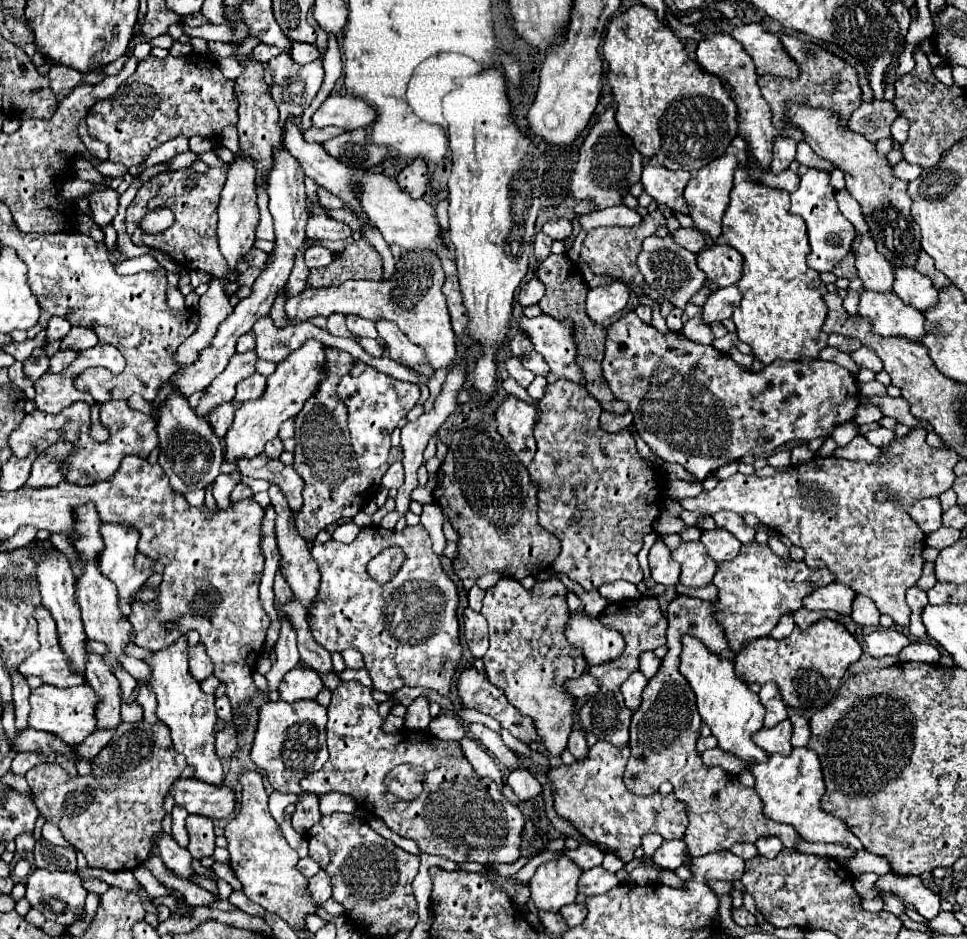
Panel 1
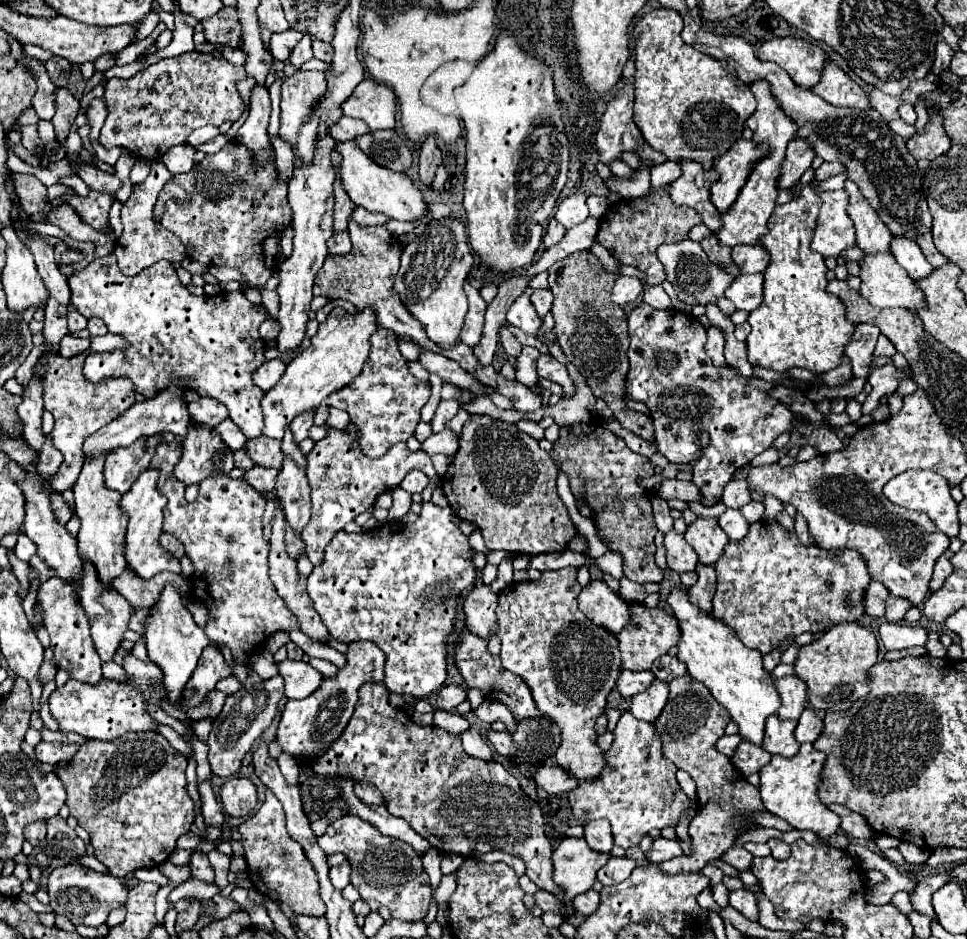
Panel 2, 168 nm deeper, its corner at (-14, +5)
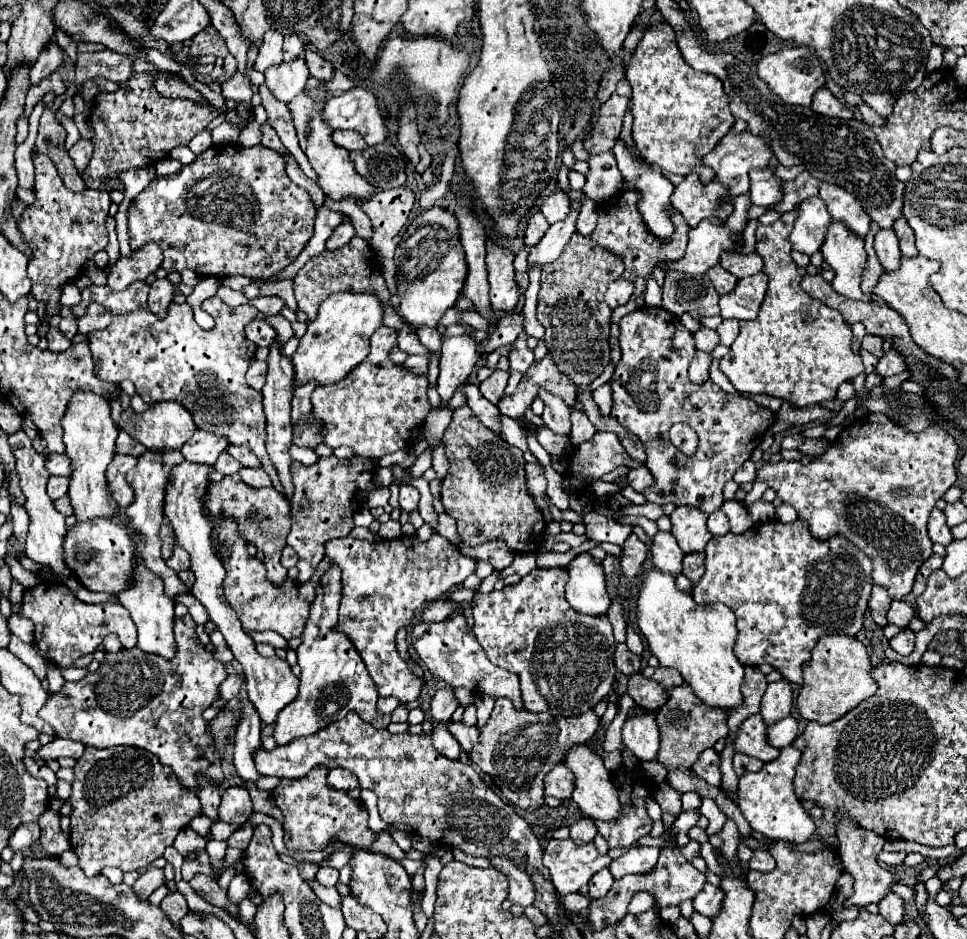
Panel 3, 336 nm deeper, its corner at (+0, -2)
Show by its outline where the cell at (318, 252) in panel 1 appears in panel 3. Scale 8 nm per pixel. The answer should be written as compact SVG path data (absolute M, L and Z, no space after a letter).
M343 222L343 224L339 224L339 226L333 230L333 234L327 238L325 248L327 248L327 250L337 250L337 248L345 246L353 236L355 236L353 224L351 224L351 222Z

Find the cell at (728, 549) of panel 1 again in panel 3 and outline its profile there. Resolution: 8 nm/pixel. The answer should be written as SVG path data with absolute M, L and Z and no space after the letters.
M721 510L713 512L713 514L707 518L707 526L709 526L709 532L711 532L713 536L721 536L721 534L727 534L727 532L729 532L729 520L727 520L727 516L725 516Z

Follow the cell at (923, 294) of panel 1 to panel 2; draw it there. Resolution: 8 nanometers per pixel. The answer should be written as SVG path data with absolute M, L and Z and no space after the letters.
M903 235L901 237L893 237L891 253L899 261L899 265L909 273L909 277L913 281L927 277L931 273L931 269L933 269L931 263L923 257L919 245L913 239L907 239Z

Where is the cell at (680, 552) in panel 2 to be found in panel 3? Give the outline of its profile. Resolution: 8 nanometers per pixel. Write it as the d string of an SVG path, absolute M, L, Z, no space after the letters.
M657 532L653 538L651 546L651 556L653 564L657 570L667 572L667 574L681 574L681 562L683 562L683 552L677 546L677 540L673 538L671 532Z

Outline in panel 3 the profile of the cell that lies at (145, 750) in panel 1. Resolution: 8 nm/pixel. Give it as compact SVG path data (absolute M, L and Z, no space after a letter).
M87 746L83 756L77 760L75 780L71 784L71 848L79 856L79 868L85 876L97 876L105 866L119 866L123 872L139 870L149 866L155 858L163 856L163 850L173 844L181 828L201 814L201 804L197 794L177 780L169 766L163 766L157 756L133 746L113 746L113 748L91 748Z

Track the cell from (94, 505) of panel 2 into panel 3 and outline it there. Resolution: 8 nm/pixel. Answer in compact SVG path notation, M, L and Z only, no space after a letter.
M77 392L69 402L69 412L65 412L61 426L65 430L65 436L63 436L65 452L71 458L67 494L71 498L71 508L77 518L77 524L83 524L95 518L115 518L119 508L113 504L109 496L109 488L105 484L105 470L115 456L117 428L111 420L107 400L91 392Z

